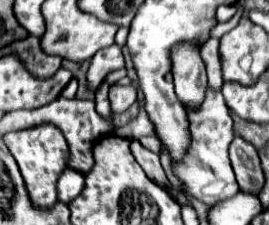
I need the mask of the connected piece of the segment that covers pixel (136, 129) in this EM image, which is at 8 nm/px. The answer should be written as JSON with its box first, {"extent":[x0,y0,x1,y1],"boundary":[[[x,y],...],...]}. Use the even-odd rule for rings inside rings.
{"extent":[117,88,155,139],"boundary":[[[140,88],[137,90],[137,100],[140,103],[139,117],[135,121],[131,121],[129,125],[119,127],[119,131],[117,131],[117,135],[125,137],[125,139],[139,139],[143,135],[155,135],[153,133],[153,123],[147,119],[147,113],[145,113],[144,95]]]}

